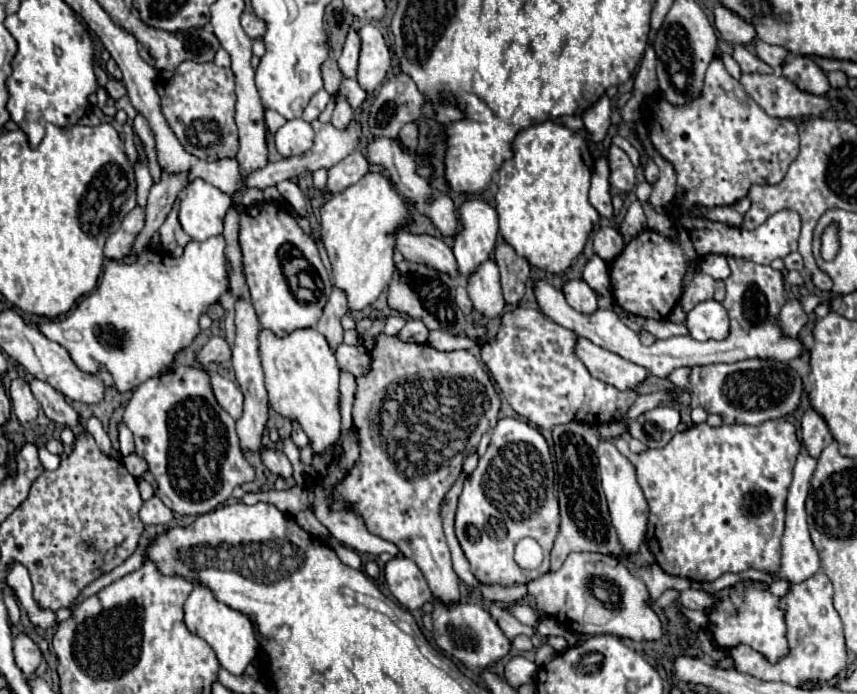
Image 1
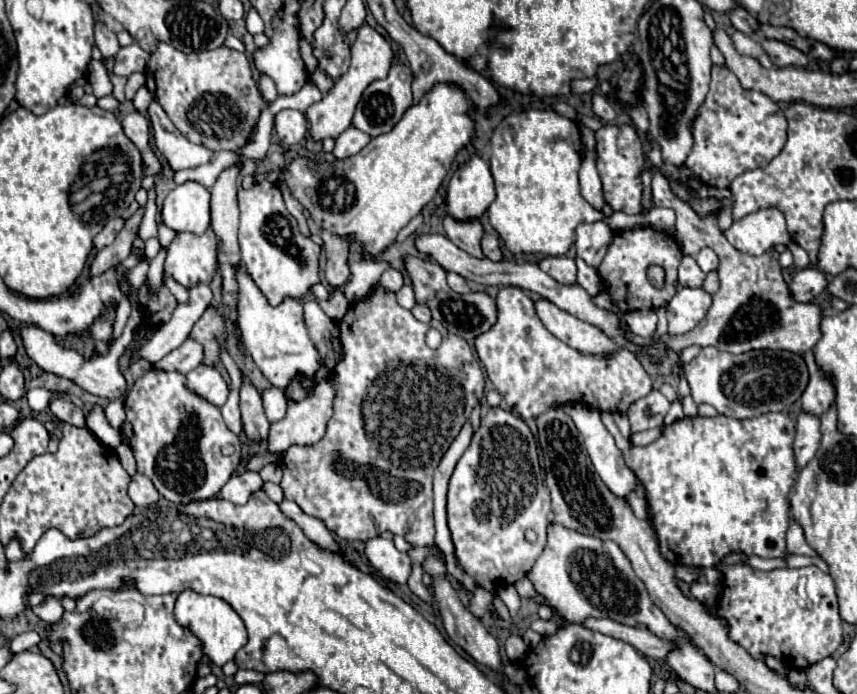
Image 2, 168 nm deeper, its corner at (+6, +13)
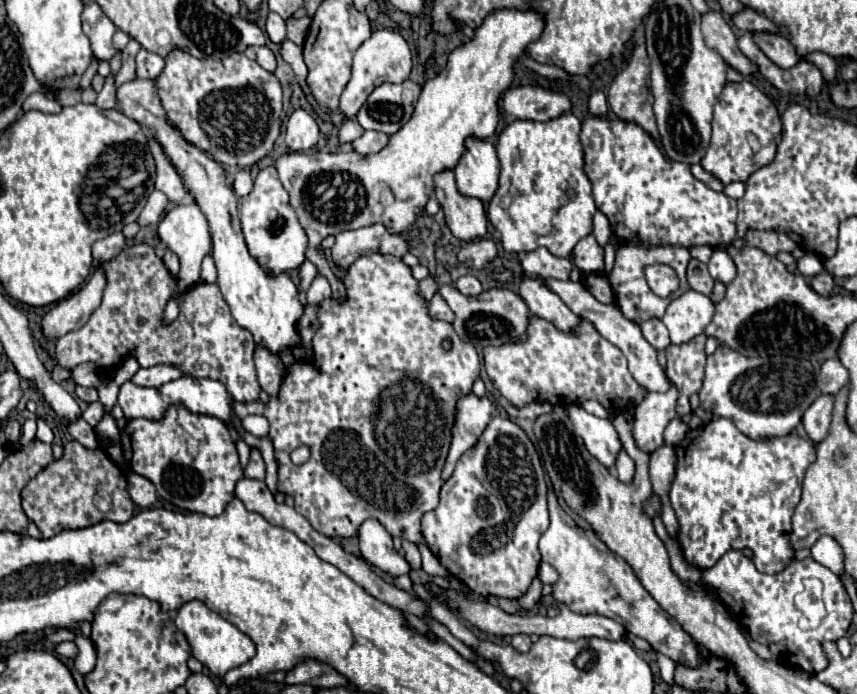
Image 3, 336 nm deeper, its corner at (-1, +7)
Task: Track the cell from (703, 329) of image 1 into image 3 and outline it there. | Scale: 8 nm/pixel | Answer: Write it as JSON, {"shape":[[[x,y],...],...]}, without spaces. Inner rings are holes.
{"shape":[[[690,289],[666,307],[662,321],[668,327],[672,343],[682,345],[700,335],[704,327],[712,321],[712,315],[714,303],[710,301],[710,297]]]}

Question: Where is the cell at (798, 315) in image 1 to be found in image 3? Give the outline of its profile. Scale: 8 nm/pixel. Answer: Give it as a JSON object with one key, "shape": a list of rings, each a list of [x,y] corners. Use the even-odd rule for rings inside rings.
{"shape":[[[822,271],[820,275],[816,275],[816,277],[812,279],[812,289],[814,289],[816,293],[820,293],[820,295],[830,295],[832,289],[834,289],[834,277],[832,277],[830,273]]]}

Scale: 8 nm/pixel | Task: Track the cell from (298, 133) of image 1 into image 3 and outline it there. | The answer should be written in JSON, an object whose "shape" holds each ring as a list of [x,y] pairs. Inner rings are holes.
{"shape":[[[296,109],[288,117],[288,123],[284,129],[284,139],[292,151],[310,151],[320,139],[316,119],[308,111]]]}

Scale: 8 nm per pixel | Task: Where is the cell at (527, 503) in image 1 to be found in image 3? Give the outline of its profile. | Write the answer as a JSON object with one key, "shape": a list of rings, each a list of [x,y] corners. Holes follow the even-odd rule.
{"shape":[[[500,415],[492,417],[478,443],[460,457],[452,477],[442,485],[438,507],[424,513],[424,519],[420,521],[430,551],[448,573],[466,583],[474,593],[508,599],[520,599],[538,575],[538,539],[548,529],[548,523],[546,479],[540,457],[528,435],[516,423]]]}

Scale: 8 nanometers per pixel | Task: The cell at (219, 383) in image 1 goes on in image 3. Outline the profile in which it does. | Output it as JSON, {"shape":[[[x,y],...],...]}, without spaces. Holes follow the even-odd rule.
{"shape":[[[180,377],[180,379],[174,379],[172,383],[164,383],[162,387],[158,389],[148,389],[148,387],[138,387],[130,381],[126,381],[122,387],[120,387],[120,393],[118,393],[118,405],[122,407],[124,411],[124,417],[126,419],[136,419],[136,417],[142,417],[142,419],[150,419],[150,421],[160,421],[164,417],[164,413],[168,411],[168,407],[172,405],[184,405],[188,411],[192,413],[200,413],[200,415],[212,415],[212,417],[218,417],[220,421],[224,421],[226,425],[232,423],[232,409],[230,409],[230,395],[226,391],[226,387],[220,383],[220,381],[214,381],[214,379],[194,379],[194,377]]]}

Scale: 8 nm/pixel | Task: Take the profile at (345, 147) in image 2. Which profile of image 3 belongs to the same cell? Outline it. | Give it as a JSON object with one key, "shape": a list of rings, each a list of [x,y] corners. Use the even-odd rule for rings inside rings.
{"shape":[[[364,131],[364,135],[358,137],[352,145],[354,145],[354,151],[358,151],[360,155],[368,155],[368,153],[378,153],[380,149],[384,149],[386,143],[388,143],[388,135],[380,131]]]}

